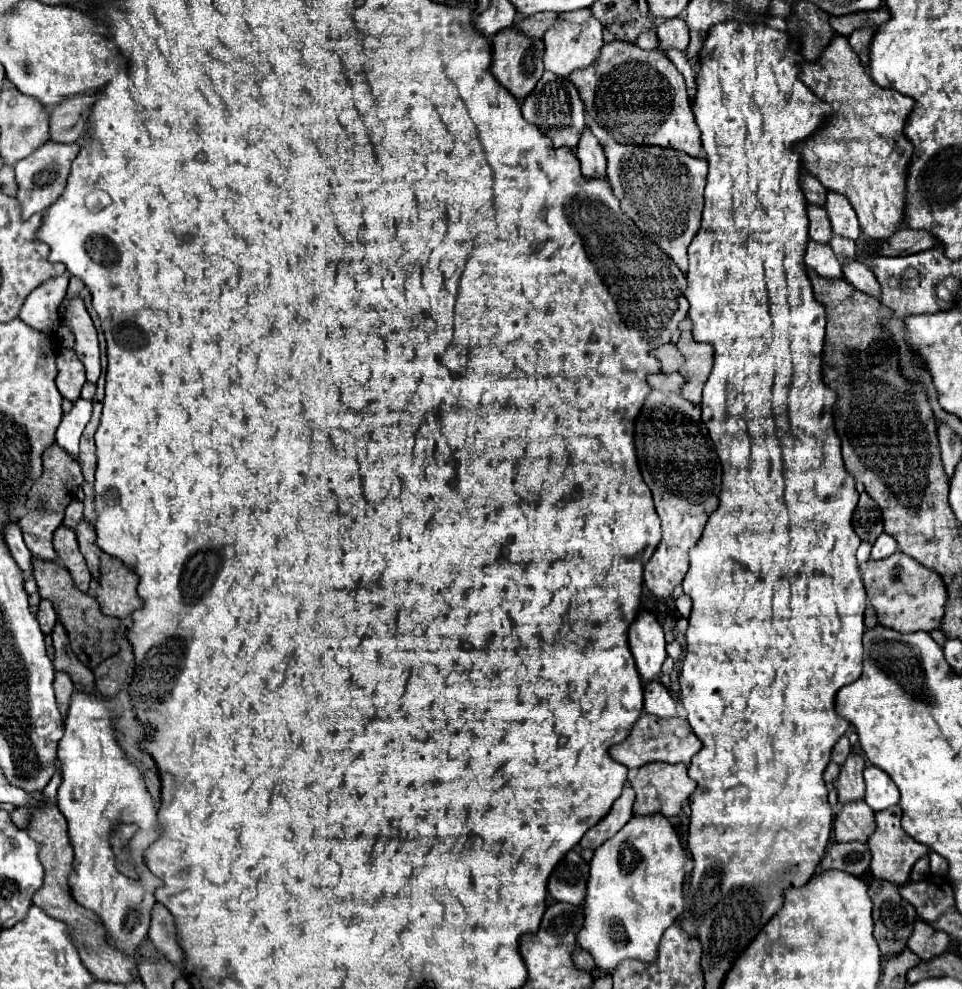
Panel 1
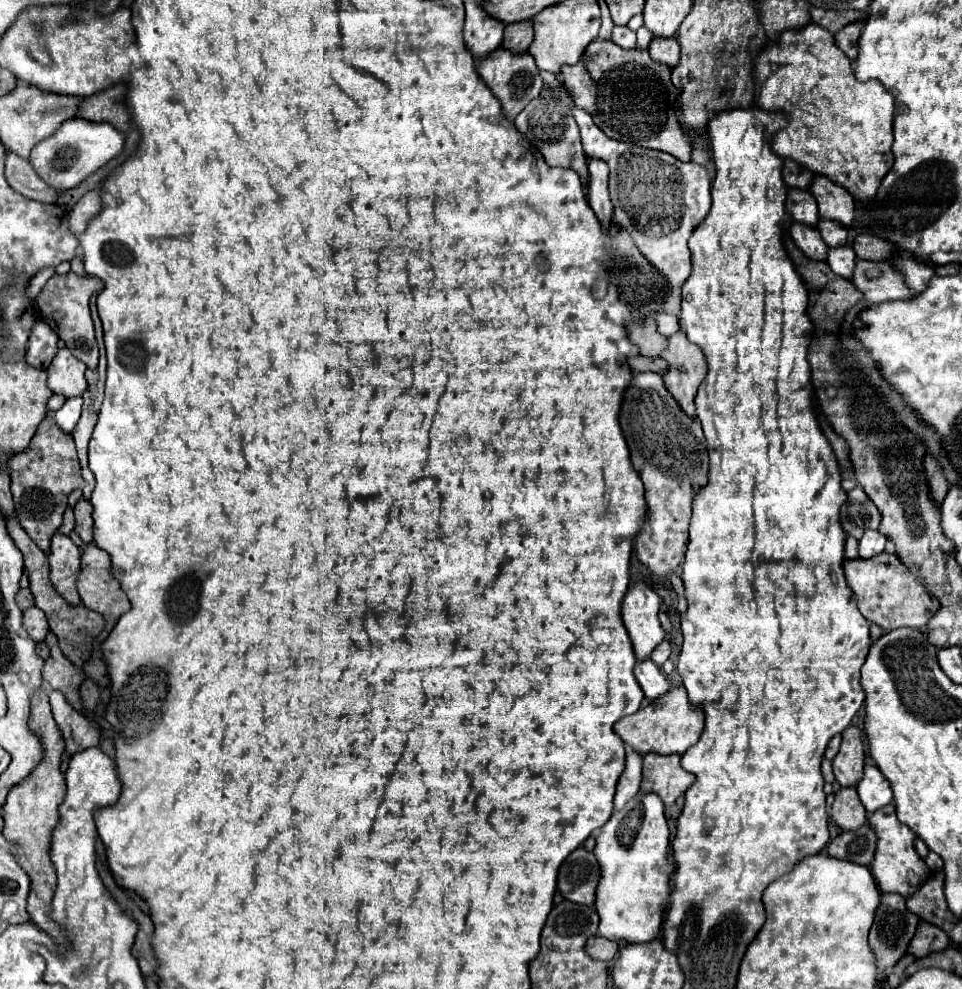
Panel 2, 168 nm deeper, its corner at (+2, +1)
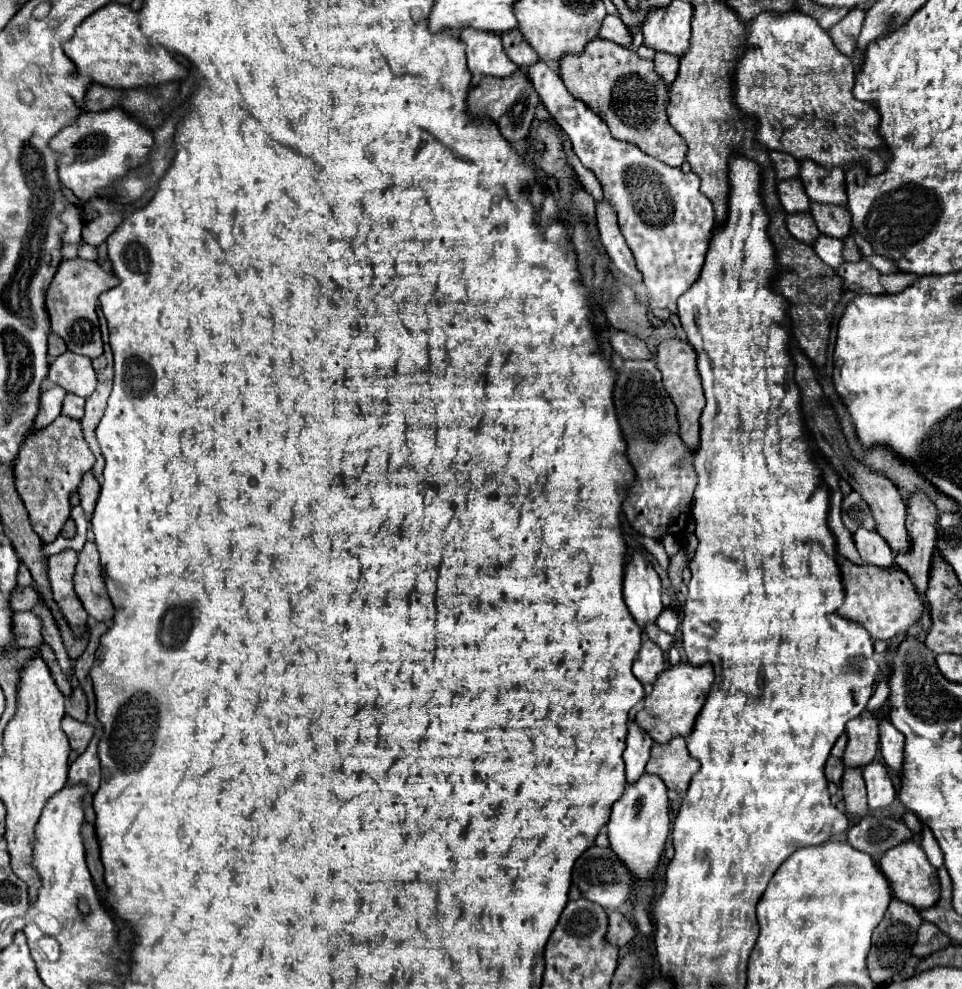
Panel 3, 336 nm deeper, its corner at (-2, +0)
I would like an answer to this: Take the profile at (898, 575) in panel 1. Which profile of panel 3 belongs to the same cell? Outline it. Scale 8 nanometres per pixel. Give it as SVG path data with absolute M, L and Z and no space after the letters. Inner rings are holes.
M838 556L838 568L844 584L844 604L838 608L838 614L860 622L868 630L872 640L890 640L898 632L906 632L914 622L920 620L924 610L922 598L916 594L910 578L900 568L876 568L870 564L852 564Z

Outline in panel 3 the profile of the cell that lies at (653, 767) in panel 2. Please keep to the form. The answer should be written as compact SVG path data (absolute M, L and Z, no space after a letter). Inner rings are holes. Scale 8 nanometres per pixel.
M676 736L668 744L654 744L652 756L646 764L646 772L658 774L668 790L674 790L678 796L684 796L694 772L698 772L700 762L690 756L686 750L686 740Z

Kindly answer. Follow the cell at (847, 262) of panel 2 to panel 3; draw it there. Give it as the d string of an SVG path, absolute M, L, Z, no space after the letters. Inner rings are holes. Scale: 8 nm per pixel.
M820 234L816 238L816 244L814 244L814 250L816 254L832 268L838 268L844 260L842 260L842 240L832 240L830 236L824 236Z

